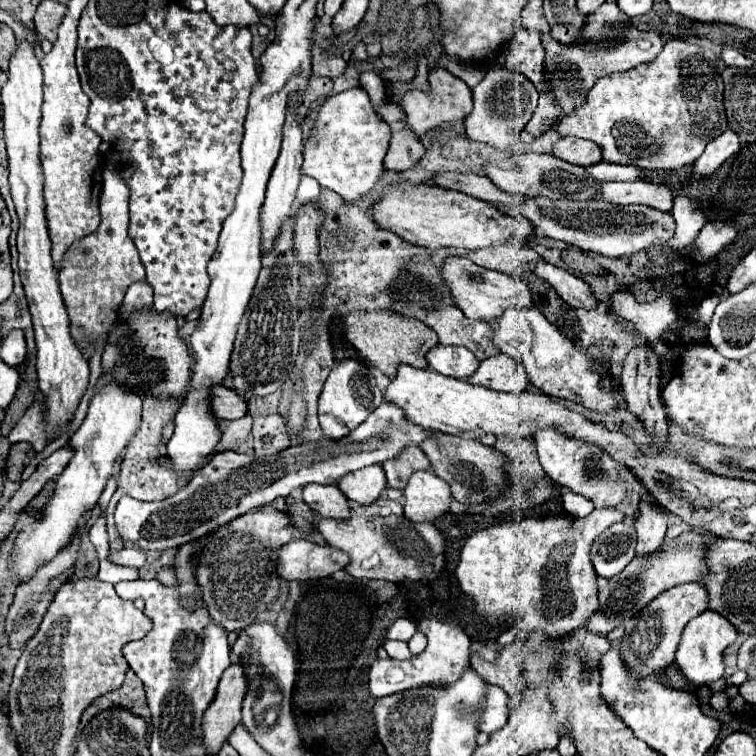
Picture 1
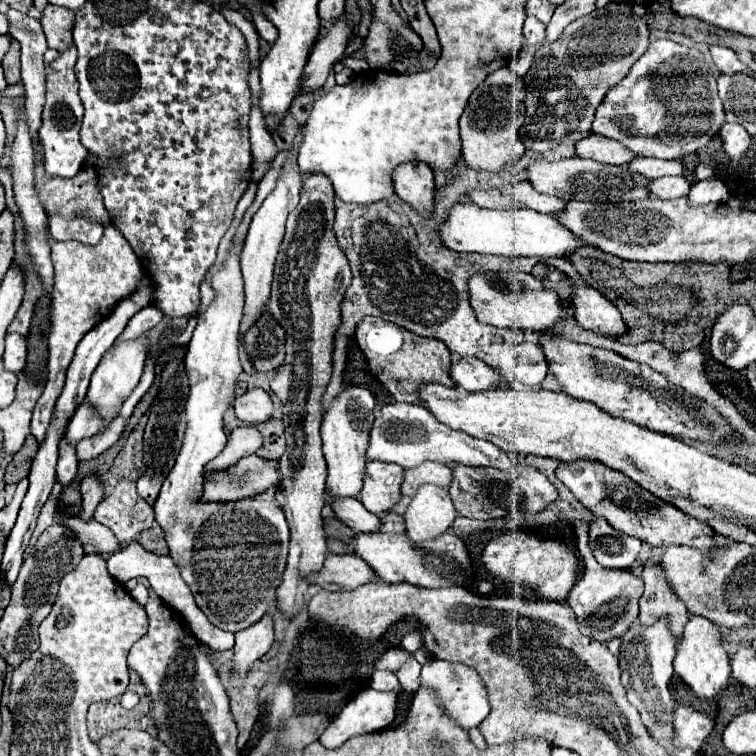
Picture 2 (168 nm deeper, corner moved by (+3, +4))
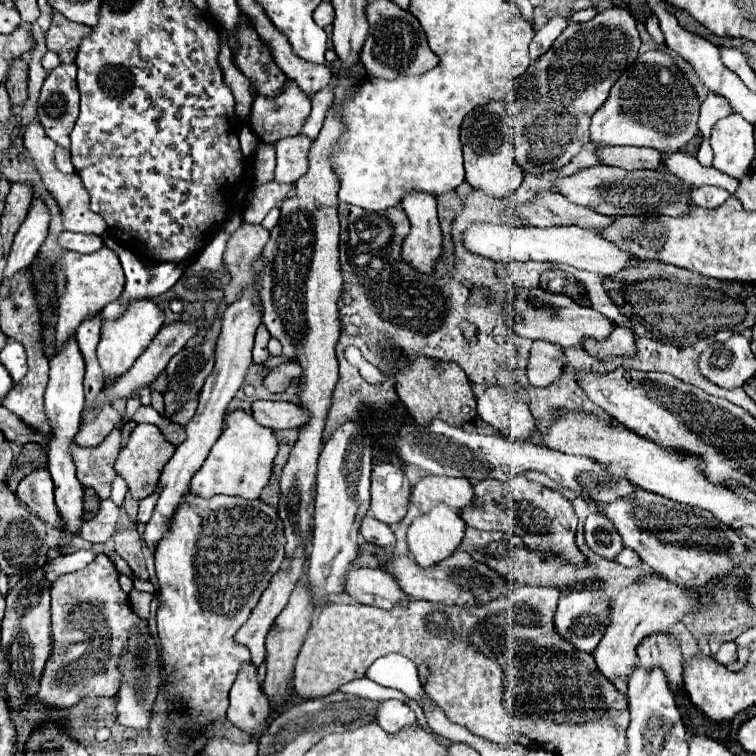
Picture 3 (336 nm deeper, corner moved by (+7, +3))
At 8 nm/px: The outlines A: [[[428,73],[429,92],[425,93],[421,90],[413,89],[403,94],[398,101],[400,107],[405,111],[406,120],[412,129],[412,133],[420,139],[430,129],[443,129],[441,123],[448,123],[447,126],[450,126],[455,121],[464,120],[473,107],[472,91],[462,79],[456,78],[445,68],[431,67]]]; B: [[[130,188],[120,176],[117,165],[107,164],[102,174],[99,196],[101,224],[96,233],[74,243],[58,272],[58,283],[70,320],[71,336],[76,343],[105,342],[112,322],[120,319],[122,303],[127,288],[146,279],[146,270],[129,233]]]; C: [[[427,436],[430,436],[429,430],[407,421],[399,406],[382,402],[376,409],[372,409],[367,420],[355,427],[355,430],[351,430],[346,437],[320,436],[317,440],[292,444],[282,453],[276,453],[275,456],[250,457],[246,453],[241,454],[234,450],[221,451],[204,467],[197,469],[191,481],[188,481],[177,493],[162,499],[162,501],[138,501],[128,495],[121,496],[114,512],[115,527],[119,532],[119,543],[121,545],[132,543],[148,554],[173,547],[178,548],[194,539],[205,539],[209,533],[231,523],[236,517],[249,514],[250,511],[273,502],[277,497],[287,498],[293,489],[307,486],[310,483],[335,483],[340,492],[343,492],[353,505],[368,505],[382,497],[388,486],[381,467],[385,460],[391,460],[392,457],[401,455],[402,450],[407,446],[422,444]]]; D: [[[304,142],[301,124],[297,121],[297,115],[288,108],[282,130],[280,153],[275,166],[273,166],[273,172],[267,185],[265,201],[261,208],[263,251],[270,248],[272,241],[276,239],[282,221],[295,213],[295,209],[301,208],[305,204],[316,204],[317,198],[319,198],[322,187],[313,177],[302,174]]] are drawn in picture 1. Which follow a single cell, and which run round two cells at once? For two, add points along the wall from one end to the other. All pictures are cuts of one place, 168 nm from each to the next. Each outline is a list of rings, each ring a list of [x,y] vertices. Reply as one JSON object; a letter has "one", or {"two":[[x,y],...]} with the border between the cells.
{"A":"one","B":"one","C":{"two":[[380,465],[368,464],[362,466],[348,472],[334,482]]},"D":{"two":[[302,174],[295,189],[293,203],[295,208]]}}

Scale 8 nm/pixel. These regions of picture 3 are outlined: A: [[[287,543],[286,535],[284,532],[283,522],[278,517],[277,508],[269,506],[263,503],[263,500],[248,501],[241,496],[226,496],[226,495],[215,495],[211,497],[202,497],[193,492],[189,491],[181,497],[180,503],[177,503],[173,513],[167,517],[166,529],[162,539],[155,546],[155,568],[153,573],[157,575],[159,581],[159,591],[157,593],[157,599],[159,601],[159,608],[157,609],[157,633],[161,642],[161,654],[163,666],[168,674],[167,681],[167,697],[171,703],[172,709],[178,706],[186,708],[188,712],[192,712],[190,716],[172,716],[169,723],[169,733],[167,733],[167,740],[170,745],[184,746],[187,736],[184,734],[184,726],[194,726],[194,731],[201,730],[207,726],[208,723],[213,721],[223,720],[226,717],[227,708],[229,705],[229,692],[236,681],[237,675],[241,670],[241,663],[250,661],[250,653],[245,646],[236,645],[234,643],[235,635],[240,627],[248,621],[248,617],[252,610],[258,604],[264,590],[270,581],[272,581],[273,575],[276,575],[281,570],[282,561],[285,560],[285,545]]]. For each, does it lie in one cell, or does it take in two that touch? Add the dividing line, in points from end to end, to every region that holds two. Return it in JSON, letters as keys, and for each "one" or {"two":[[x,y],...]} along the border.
{"A":"one"}

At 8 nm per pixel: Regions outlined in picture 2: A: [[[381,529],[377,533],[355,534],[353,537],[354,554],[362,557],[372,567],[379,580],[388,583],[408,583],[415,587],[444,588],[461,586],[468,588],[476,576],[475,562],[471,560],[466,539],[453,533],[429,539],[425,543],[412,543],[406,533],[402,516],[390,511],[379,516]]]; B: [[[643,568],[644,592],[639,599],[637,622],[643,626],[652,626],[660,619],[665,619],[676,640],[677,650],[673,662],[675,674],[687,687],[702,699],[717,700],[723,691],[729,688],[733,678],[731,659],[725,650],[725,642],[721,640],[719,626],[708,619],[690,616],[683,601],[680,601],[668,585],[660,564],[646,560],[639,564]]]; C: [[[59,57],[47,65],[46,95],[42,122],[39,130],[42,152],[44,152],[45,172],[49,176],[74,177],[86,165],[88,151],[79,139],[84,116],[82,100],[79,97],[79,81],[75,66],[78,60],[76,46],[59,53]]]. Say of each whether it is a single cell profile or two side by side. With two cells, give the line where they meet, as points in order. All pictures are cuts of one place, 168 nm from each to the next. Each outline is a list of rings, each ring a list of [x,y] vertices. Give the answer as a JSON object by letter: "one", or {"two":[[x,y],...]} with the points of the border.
{"A":"one","B":{"two":[[691,616],[684,627],[677,646]]},"C":"one"}

